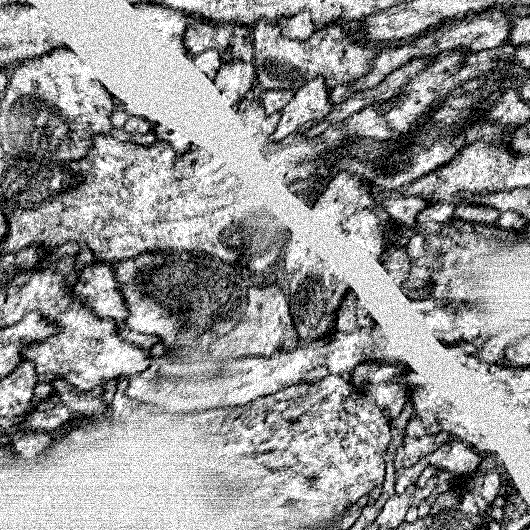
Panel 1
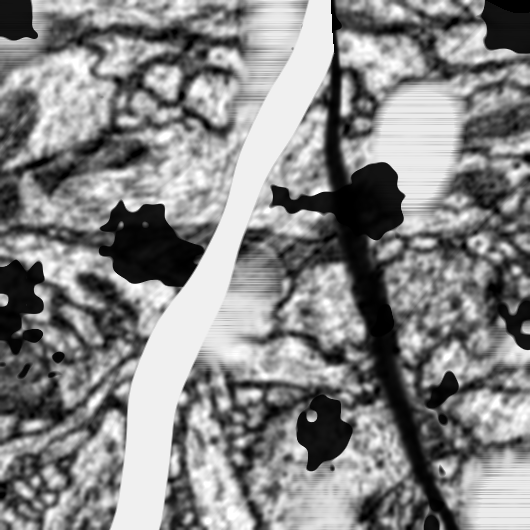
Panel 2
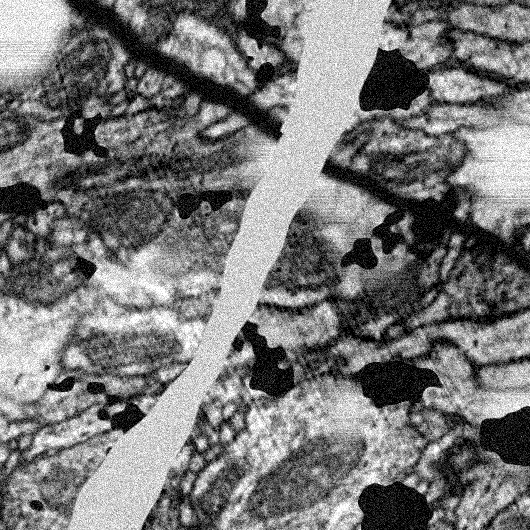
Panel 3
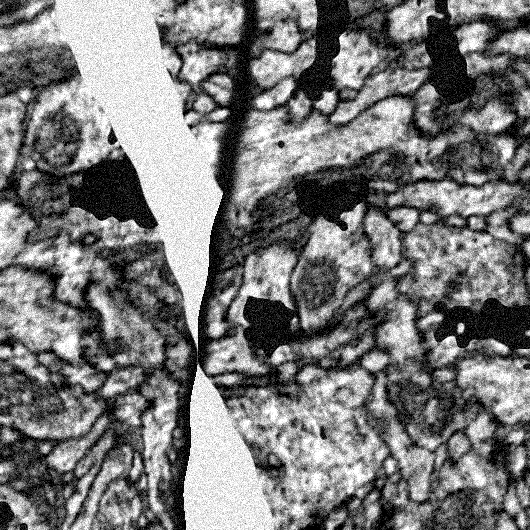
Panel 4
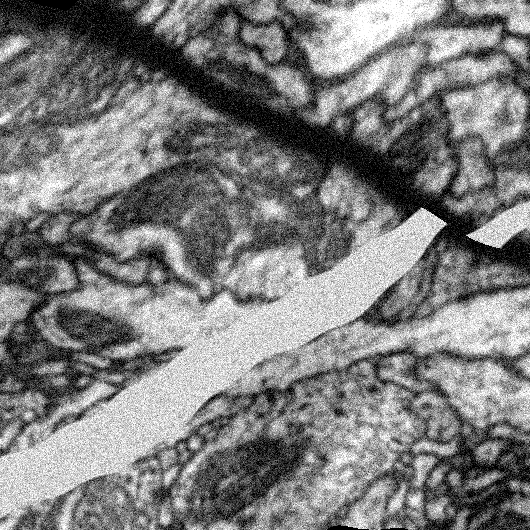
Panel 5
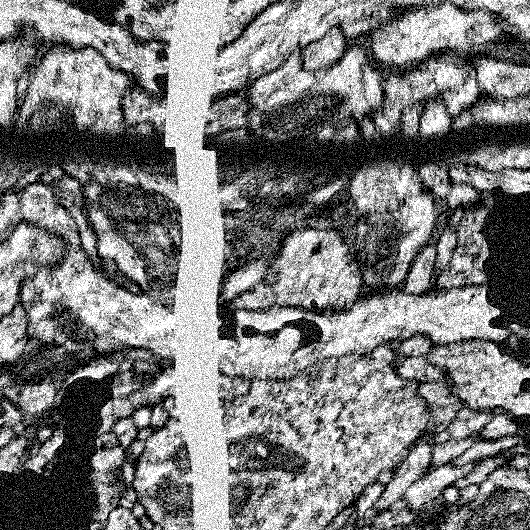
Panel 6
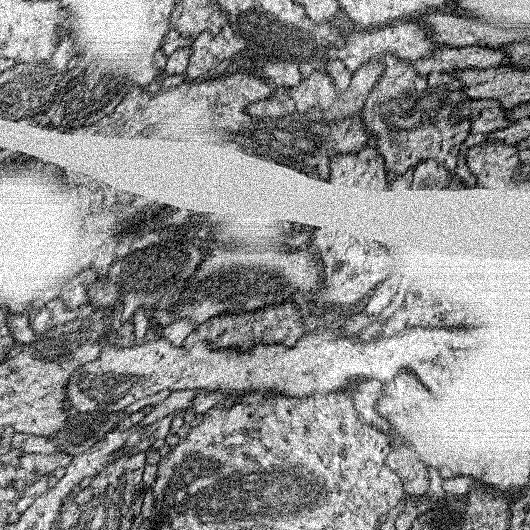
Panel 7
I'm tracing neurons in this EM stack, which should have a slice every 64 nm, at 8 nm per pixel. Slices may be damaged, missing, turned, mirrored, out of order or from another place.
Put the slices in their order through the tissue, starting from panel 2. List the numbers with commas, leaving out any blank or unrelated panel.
2, 4, 1, 6, 5, 7, 3

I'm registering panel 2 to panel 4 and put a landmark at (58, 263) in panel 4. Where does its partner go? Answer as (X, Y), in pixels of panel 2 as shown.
(27, 251)

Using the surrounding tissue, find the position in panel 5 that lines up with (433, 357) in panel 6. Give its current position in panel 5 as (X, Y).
(434, 368)

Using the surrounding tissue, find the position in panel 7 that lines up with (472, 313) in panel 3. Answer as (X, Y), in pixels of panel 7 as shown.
(433, 330)

